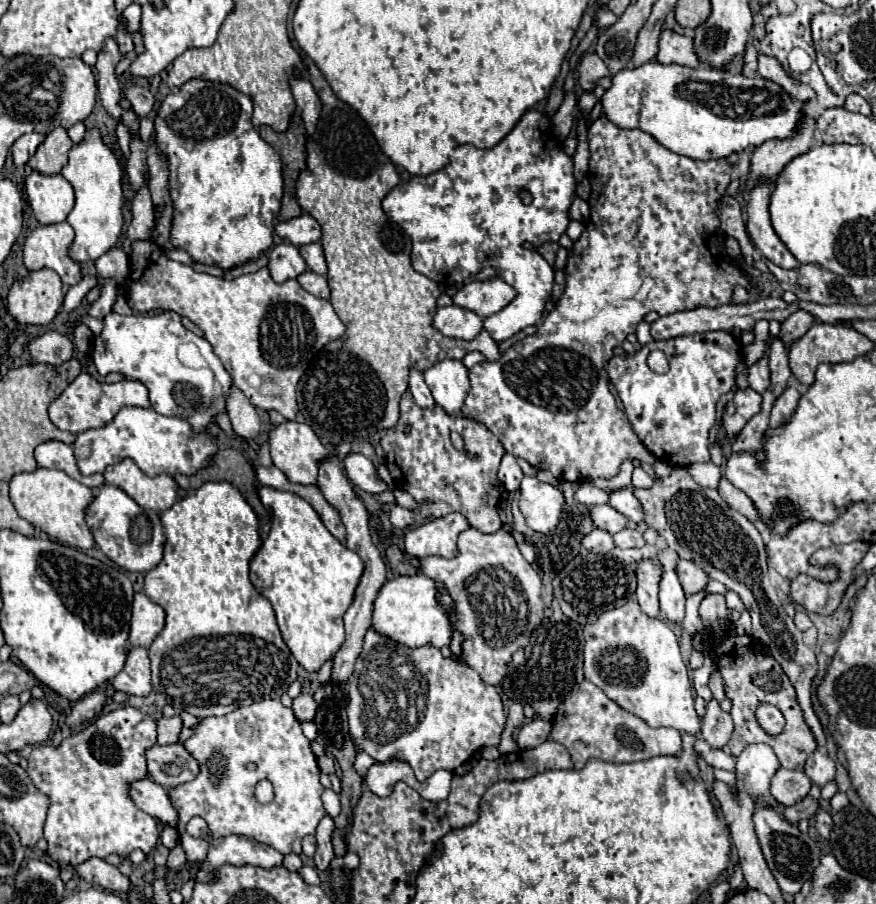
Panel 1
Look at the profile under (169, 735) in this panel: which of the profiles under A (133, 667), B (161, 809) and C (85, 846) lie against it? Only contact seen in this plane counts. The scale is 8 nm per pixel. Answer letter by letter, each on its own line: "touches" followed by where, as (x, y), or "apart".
A: apart
B: apart
C: touches (156, 730)

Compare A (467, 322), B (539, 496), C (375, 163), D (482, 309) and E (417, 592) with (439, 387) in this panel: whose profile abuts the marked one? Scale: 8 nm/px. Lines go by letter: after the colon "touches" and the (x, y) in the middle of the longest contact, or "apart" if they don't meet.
A: apart
B: apart
C: touches (441, 360)
D: apart
E: apart

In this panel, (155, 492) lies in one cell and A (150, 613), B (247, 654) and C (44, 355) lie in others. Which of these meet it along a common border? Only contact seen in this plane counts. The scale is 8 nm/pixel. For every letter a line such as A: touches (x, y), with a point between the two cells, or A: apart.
A: apart
B: touches (172, 505)
C: apart

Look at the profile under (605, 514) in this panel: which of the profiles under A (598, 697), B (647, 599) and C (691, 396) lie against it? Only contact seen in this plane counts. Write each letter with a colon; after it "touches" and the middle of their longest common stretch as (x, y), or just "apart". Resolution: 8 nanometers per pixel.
A: apart
B: apart
C: apart

